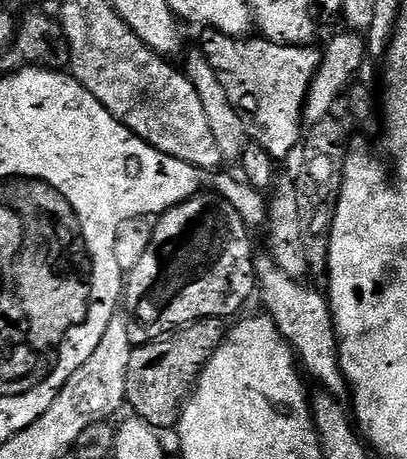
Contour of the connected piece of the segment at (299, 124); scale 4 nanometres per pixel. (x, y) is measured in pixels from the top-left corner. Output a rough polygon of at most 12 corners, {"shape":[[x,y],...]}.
{"shape":[[202,30],[250,140],[275,161],[303,139],[321,51]]}

